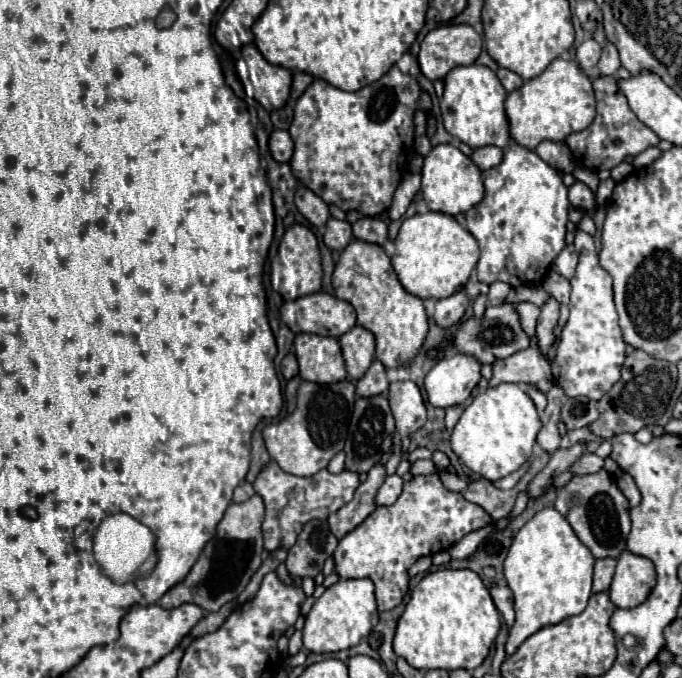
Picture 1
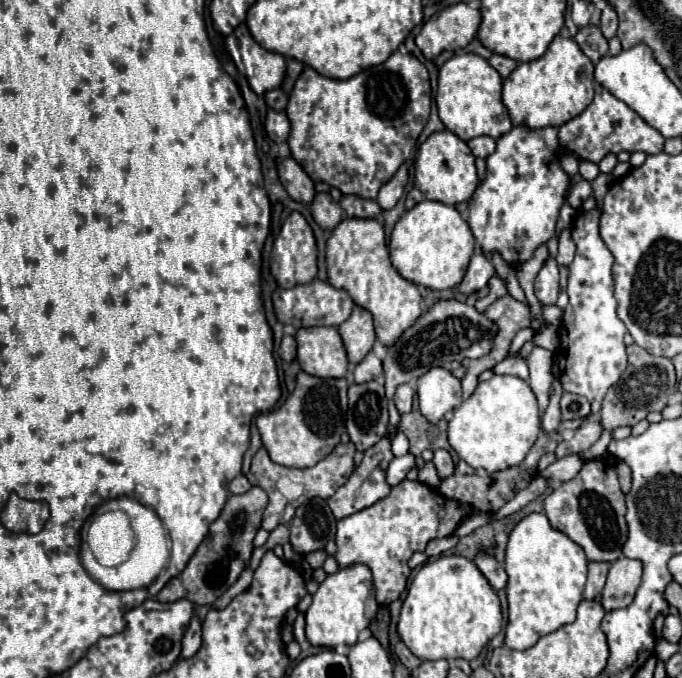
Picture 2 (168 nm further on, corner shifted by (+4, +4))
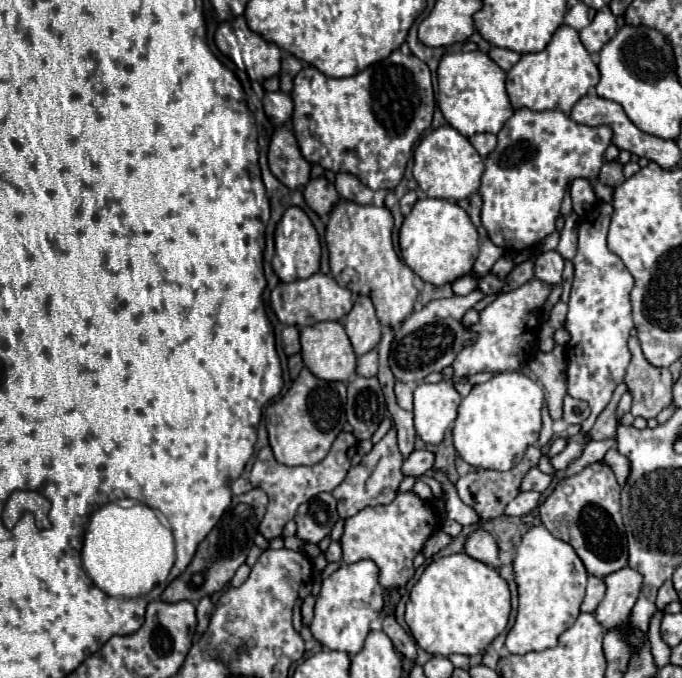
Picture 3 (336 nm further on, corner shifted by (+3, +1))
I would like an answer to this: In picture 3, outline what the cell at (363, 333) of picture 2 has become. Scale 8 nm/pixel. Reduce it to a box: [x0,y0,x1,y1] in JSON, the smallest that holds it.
[343,295,381,355]

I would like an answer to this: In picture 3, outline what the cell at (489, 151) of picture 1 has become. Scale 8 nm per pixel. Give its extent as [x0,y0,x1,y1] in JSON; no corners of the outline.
[471,133,497,159]

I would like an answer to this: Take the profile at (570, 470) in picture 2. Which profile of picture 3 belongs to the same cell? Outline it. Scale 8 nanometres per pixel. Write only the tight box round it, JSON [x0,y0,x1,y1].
[521,467,551,493]

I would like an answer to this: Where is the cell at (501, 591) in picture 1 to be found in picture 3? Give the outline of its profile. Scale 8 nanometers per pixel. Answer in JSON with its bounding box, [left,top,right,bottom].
[465,529,501,569]

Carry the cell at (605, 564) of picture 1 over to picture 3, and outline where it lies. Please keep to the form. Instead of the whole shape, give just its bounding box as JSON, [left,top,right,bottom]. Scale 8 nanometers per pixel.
[581,575,605,611]

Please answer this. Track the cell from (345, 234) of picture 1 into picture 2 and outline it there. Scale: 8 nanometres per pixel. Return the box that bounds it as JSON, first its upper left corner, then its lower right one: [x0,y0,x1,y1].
[310,192,344,230]

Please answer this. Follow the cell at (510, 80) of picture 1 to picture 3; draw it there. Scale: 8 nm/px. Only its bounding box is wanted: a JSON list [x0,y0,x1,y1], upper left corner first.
[489,47,519,71]

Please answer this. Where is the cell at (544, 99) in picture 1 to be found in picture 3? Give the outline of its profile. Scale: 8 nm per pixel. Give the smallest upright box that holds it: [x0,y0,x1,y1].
[507,25,599,113]

